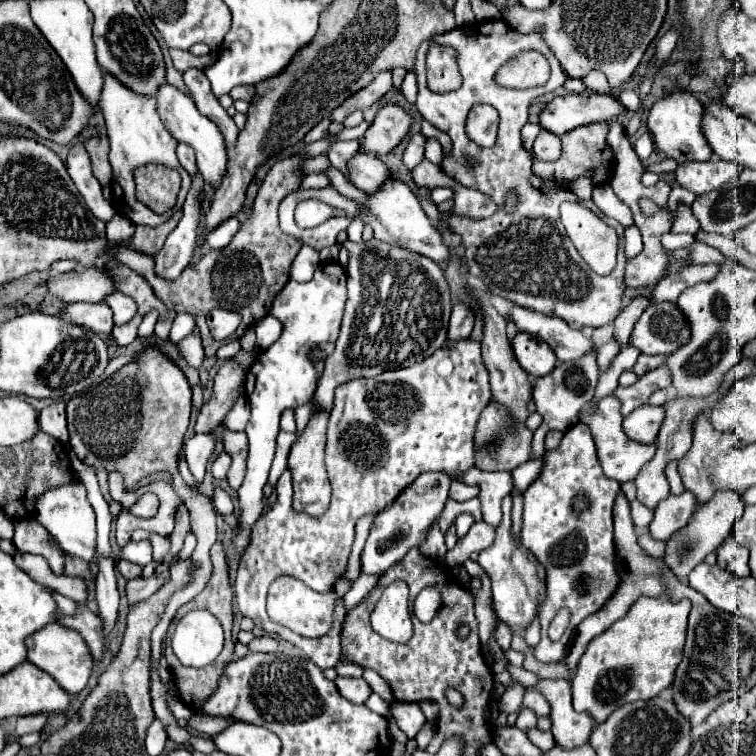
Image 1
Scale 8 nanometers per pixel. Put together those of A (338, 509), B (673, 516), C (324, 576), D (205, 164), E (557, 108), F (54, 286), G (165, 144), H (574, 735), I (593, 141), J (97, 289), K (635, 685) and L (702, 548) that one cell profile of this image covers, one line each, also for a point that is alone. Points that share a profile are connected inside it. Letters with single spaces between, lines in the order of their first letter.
A C
B
D
E
F J
G
H
I
K
L

